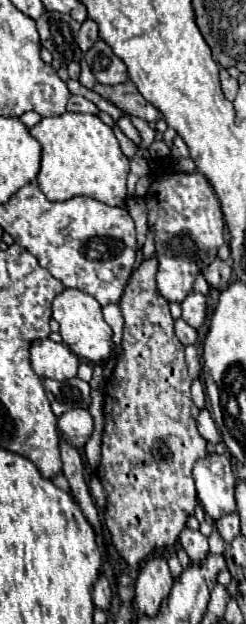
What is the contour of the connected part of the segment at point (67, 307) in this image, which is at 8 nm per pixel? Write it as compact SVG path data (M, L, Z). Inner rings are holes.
M64 290L60 296L52 302L52 318L60 324L60 334L64 342L70 346L70 350L92 364L104 364L112 352L112 328L102 318L102 306L92 298L90 294L84 294L80 290Z

